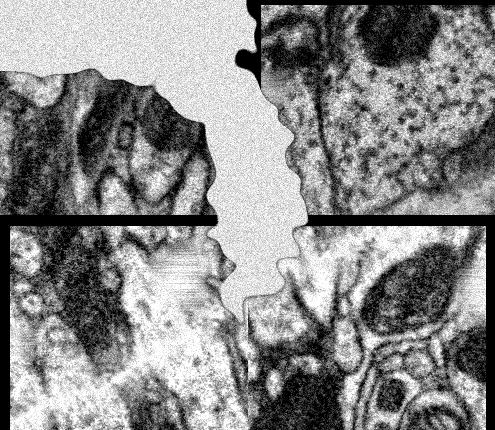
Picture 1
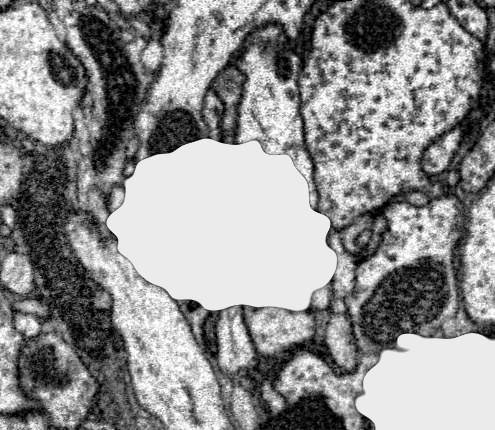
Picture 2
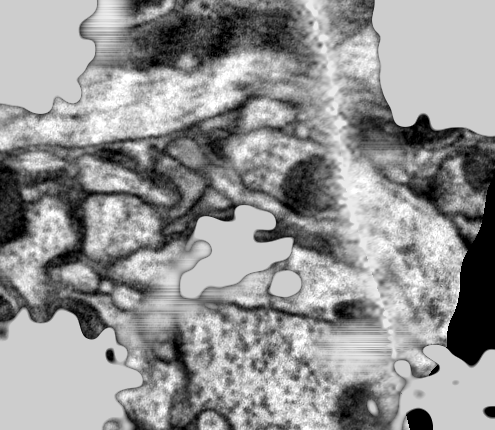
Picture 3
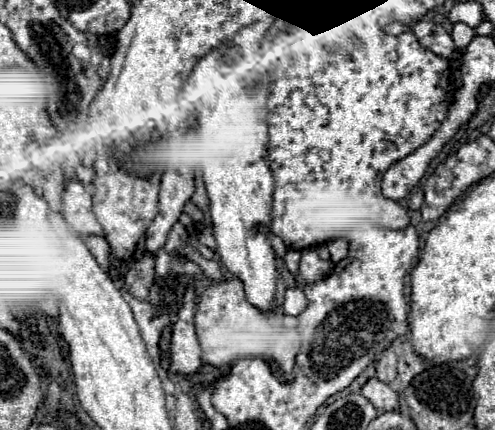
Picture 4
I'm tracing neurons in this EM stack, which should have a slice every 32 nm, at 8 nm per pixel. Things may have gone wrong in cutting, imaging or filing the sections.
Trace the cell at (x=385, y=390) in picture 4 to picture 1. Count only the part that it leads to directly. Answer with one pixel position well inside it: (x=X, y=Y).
(x=420, y=363)

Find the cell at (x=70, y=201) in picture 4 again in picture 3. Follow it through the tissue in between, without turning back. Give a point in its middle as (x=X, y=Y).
(x=258, y=111)

